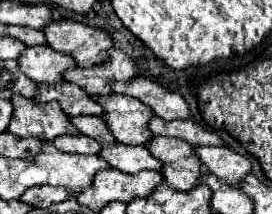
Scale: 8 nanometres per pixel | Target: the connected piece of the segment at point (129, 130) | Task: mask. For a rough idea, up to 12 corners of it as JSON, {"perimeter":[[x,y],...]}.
{"perimeter":[[125,94],[93,96],[115,140],[143,146],[153,112]]}

